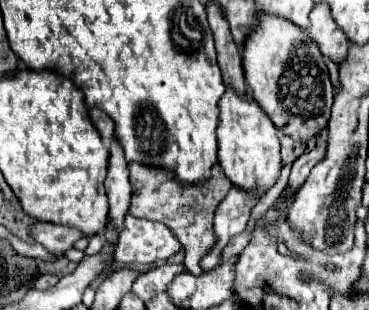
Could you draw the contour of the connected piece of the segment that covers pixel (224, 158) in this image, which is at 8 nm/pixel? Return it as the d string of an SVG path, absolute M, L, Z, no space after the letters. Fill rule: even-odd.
M226 89L220 99L220 125L216 133L218 163L232 187L240 187L256 199L266 195L266 191L276 185L282 171L280 139L272 119L260 109L256 101L248 101L248 97L240 97L232 89Z

